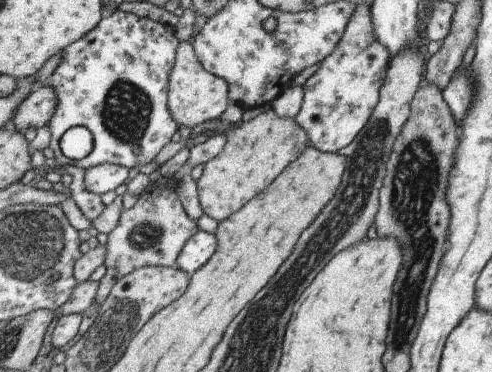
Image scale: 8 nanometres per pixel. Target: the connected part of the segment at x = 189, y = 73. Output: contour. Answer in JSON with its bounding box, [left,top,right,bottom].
[167,42,232,128]

